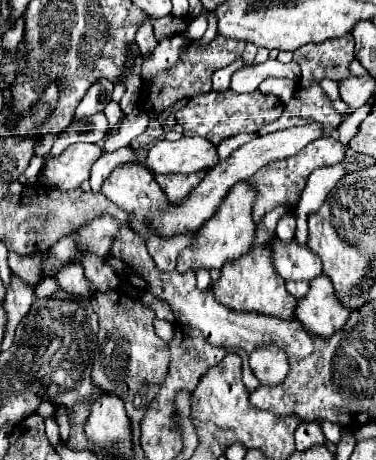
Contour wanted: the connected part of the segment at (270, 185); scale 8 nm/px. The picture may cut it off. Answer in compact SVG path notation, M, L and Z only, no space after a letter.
M317 138L317 140L313 140L313 144L307 144L301 152L297 152L297 156L277 160L277 162L267 164L265 168L257 170L255 176L249 178L249 186L257 192L257 198L255 198L253 210L251 210L255 224L261 224L263 216L267 212L271 212L275 206L289 206L289 210L293 212L297 202L299 202L299 198L301 198L301 192L303 192L303 188L307 184L309 174L315 168L337 164L343 158L343 154L345 154L345 150L335 138Z

